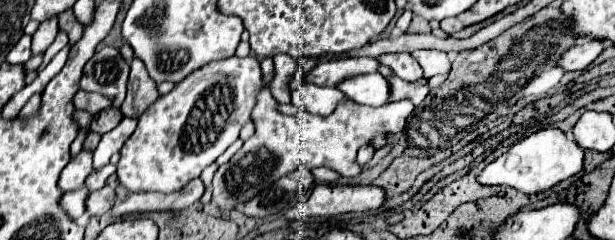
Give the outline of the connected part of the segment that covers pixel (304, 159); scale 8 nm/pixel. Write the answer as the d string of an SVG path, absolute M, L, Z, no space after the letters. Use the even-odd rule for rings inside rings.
M271 57L261 60L261 70L265 74L265 86L261 94L257 96L257 104L253 108L253 124L255 134L241 146L241 150L225 164L221 164L213 176L213 202L219 210L235 210L249 202L249 198L257 196L261 188L277 182L285 174L291 174L299 166L305 166L309 170L317 166L327 166L337 170L341 176L357 176L361 172L361 166L357 164L357 150L365 144L371 144L371 140L377 134L393 132L399 134L405 128L407 118L415 110L413 102L403 98L397 102L389 102L387 106L357 106L357 102L343 100L335 112L327 118L313 116L309 112L301 112L295 116L281 114L279 102L269 92L269 82L273 78L273 60Z

